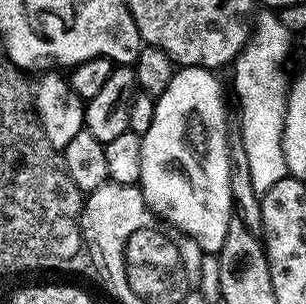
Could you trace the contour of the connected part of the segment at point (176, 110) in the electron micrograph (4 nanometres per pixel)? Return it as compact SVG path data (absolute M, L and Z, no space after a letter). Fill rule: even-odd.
M182 67L174 71L171 82L152 105L153 120L142 135L143 170L139 187L145 204L154 217L166 220L178 232L195 241L202 253L220 253L227 226L235 212L235 201L229 177L229 134L231 125L225 117L225 92L207 68Z

